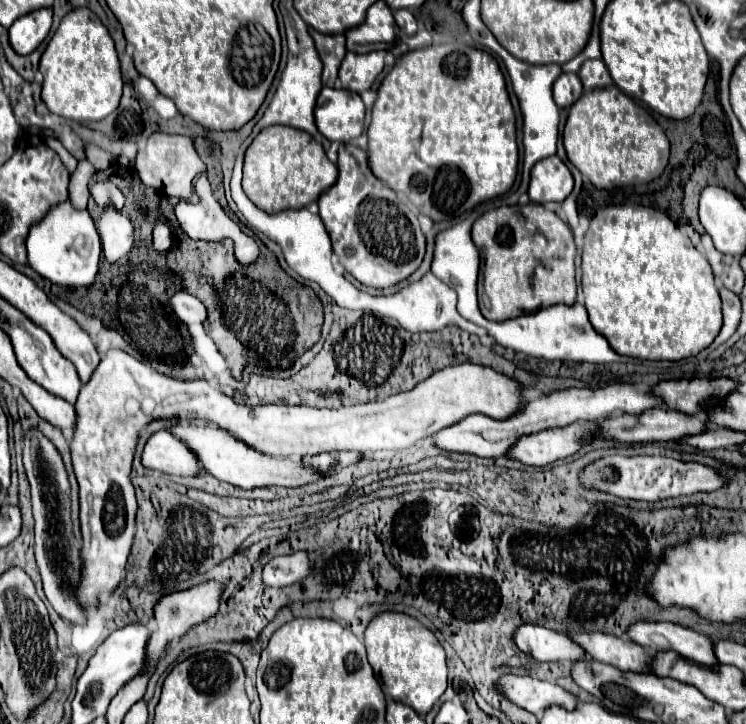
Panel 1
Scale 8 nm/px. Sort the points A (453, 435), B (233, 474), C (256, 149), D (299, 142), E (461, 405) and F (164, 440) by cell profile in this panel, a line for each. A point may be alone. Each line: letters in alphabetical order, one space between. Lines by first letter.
A
B
C D
E
F

